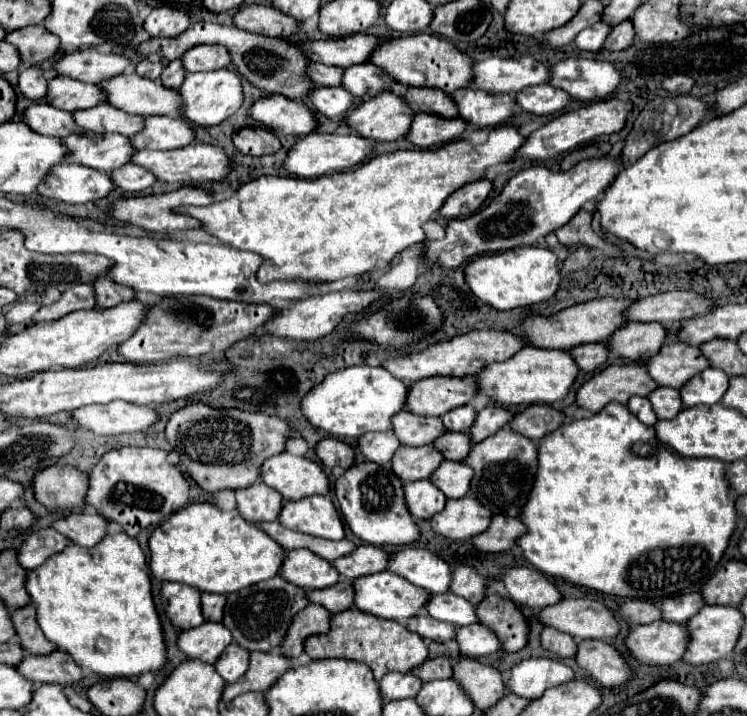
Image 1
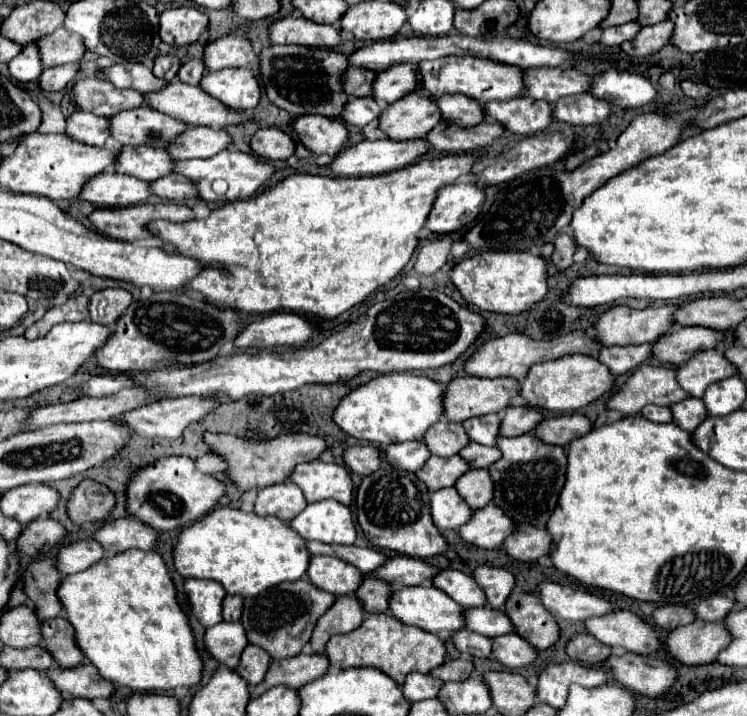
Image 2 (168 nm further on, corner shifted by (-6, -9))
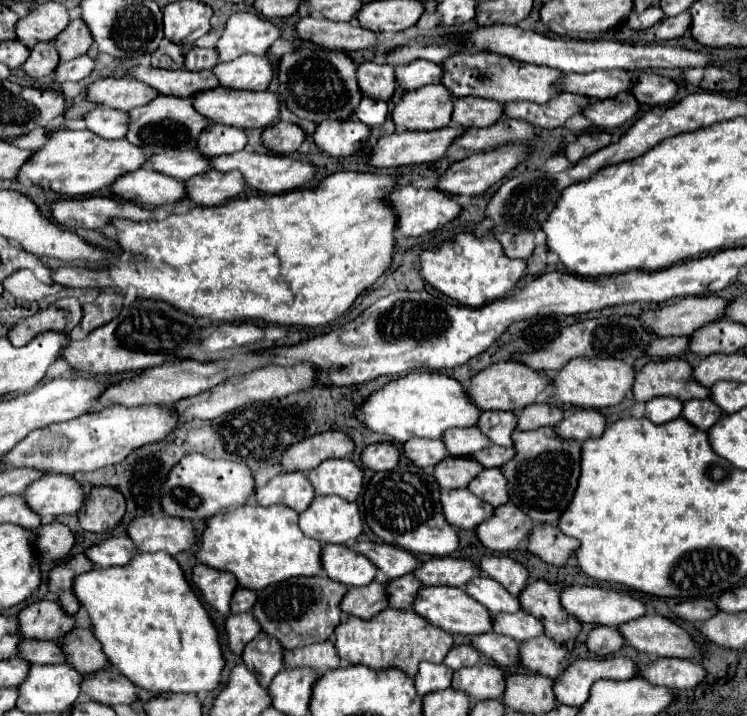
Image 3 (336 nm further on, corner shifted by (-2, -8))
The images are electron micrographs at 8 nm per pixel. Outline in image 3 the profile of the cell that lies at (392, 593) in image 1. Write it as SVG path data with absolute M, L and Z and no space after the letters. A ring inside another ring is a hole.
M426 586L420 590L414 610L428 618L430 624L444 628L450 634L466 634L466 636L478 636L492 630L492 614L488 608L480 606L480 602L472 600L472 596L466 596L462 588L450 588L450 586Z

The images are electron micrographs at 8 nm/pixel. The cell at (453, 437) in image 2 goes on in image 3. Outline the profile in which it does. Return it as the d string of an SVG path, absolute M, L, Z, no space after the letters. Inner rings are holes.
M450 428L442 440L452 456L472 456L474 452L492 446L480 428Z

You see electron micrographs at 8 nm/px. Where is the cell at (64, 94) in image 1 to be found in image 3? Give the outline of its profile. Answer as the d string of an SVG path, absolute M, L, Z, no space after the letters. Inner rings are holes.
M106 78L88 86L88 98L92 102L124 112L152 102L158 94L156 88L148 88L146 84L140 84L140 80L132 78Z

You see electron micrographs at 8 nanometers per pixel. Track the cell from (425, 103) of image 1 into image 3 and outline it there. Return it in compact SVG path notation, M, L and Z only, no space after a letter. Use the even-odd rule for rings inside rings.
M476 96L458 98L452 114L452 122L464 128L488 128L502 118L504 104L496 104L494 100L480 100Z

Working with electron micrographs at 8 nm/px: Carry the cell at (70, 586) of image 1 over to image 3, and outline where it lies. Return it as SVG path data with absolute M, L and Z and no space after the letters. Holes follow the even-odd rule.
M146 552L136 554L126 566L94 568L76 578L74 594L88 610L112 666L140 688L154 694L196 694L220 686L226 660L218 630L174 556Z

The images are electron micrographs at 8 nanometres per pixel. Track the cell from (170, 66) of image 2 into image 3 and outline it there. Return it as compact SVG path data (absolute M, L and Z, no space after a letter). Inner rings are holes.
M176 44L160 46L152 54L152 66L156 66L156 68L182 68L184 66L182 50Z

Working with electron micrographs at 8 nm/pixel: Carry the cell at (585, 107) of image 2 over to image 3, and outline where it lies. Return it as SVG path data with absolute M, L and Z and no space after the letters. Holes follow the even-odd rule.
M624 92L614 98L592 104L590 108L584 110L584 116L594 126L598 126L602 130L612 130L612 128L620 128L626 122L634 120L636 114L640 112L640 108L642 108L640 102L634 96L630 96L630 92Z

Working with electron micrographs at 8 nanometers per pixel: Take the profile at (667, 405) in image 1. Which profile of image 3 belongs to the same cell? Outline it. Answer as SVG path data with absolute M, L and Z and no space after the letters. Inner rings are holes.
M710 398L688 400L688 402L684 402L684 408L682 408L682 416L700 430L712 428L720 420L722 414L724 412L720 412L720 406L716 406Z

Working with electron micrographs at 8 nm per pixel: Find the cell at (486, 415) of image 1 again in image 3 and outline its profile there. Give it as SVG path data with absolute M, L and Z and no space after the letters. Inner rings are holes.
M532 404L518 414L518 430L536 430L556 426L564 418L564 410L552 404Z

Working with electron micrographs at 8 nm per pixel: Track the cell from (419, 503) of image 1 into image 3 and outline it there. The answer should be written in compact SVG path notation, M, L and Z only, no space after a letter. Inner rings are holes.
M468 488L442 492L442 506L444 506L446 520L456 530L474 530L478 524L488 520L494 512L494 506L474 496Z

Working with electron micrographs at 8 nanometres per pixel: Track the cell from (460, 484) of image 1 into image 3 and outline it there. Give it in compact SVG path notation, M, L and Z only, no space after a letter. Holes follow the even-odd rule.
M486 468L482 470L470 484L470 492L476 492L484 502L496 506L502 506L508 502L508 480L504 480L504 474L500 474L500 468Z

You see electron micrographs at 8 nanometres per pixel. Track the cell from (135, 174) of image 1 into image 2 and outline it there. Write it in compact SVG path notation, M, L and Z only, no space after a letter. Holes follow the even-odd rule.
M170 173L168 177L150 181L150 185L152 185L152 195L166 197L166 199L172 199L172 201L184 201L184 199L198 197L196 187L182 175L172 175Z

